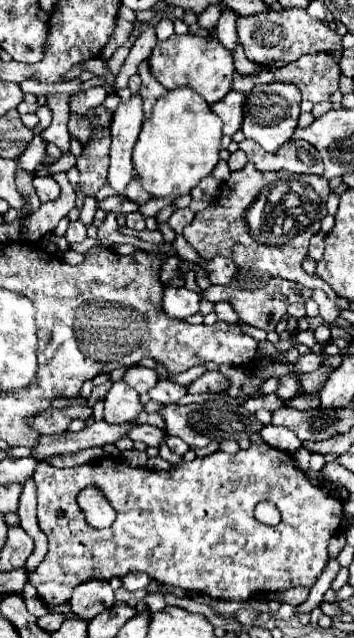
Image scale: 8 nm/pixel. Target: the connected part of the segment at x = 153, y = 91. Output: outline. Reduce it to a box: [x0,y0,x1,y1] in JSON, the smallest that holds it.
[138,61,166,121]

